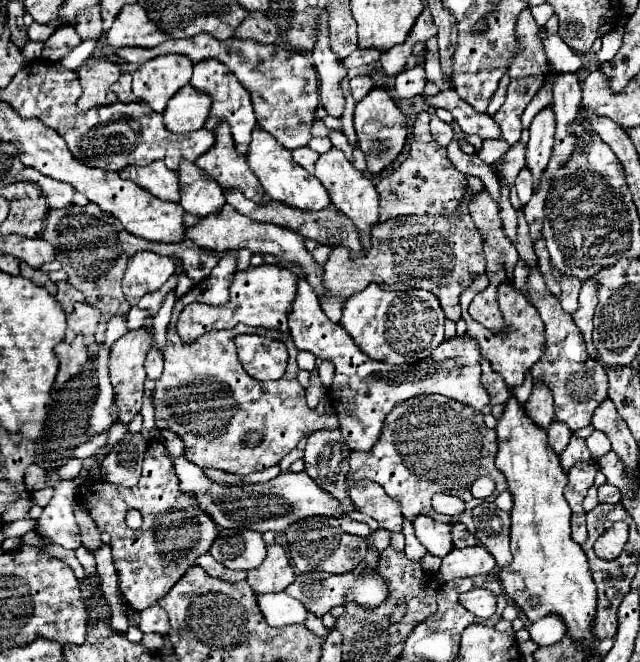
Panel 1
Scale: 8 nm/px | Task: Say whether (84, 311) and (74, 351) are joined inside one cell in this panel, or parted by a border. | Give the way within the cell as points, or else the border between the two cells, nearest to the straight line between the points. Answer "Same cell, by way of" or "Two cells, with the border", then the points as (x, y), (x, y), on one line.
Two cells, with the border (64, 341), (67, 341), (69, 343), (72, 342), (78, 335), (83, 335), (84, 343), (86, 343), (87, 345)

